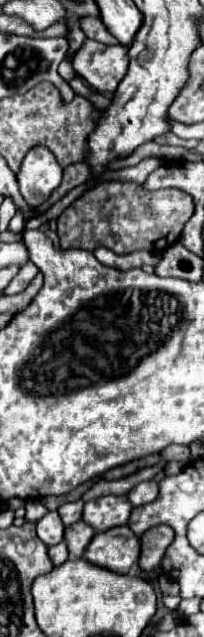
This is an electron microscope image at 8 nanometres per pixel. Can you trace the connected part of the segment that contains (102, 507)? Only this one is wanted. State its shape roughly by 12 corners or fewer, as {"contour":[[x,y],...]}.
{"contour":[[127,495],[85,503],[83,521],[95,531],[126,525]]}

